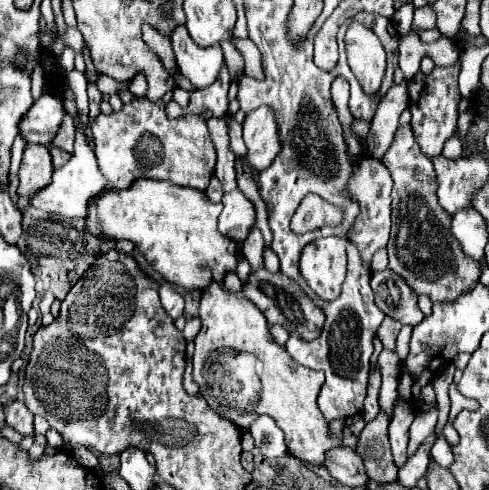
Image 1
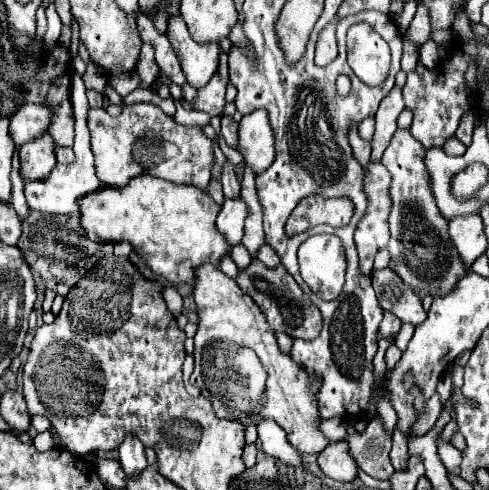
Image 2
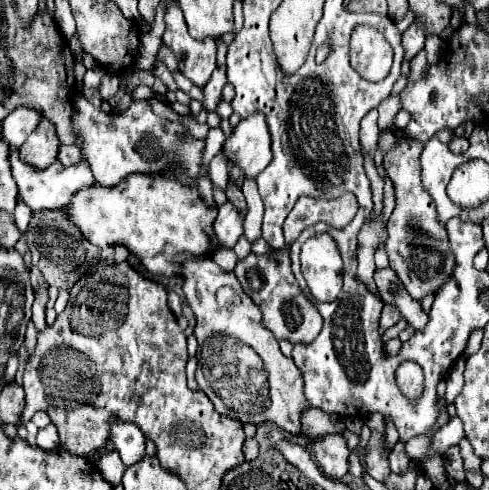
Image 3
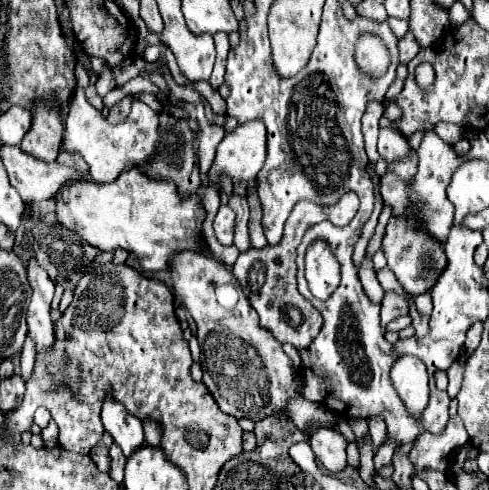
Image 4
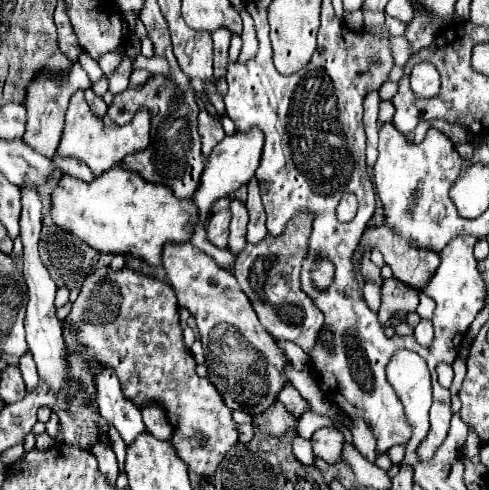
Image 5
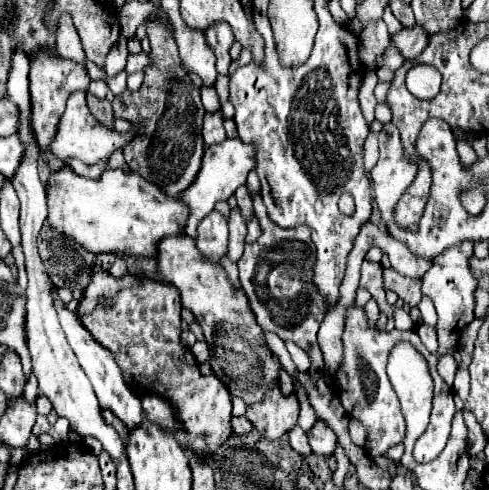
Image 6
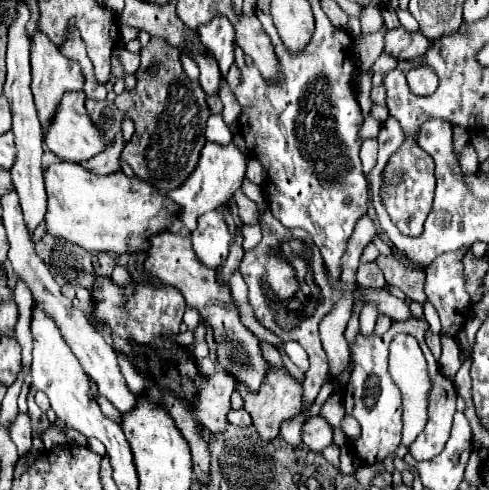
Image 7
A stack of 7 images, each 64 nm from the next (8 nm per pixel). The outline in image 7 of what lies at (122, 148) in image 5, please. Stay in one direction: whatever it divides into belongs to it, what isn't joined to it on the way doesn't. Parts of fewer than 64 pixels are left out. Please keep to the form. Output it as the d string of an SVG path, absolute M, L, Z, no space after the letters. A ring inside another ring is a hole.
M66 92L52 116L52 122L48 124L46 128L46 136L44 136L44 142L46 146L56 154L60 156L62 160L68 160L68 162L84 162L84 160L90 160L92 156L100 154L104 148L106 148L106 142L102 138L102 134L96 130L96 126L90 122L88 118L88 112L84 108L84 92Z

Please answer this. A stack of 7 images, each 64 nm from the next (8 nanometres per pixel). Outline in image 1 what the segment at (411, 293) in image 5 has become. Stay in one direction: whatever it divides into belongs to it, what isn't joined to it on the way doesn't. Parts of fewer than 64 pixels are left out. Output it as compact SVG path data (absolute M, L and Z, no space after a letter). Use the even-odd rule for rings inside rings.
M390 316L384 318L384 322L382 322L380 328L378 328L378 338L382 340L384 348L394 350L394 346L396 346L396 336L398 336L400 328L402 328L402 324L400 324L398 320L394 320L394 318L390 318Z

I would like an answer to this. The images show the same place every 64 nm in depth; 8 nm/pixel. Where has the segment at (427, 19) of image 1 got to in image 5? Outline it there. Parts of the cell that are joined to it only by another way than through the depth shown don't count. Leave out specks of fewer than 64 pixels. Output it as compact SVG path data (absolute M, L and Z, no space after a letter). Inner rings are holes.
M390 38L390 44L392 44L392 58L394 58L394 64L396 64L396 66L404 66L406 60L410 58L408 42L406 42L404 38Z

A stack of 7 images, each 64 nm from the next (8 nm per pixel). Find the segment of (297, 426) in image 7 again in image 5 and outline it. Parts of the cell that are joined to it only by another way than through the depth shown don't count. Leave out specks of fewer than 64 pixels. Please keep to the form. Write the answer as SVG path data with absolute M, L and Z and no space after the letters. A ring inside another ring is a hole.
M296 436L292 440L292 450L294 450L294 456L300 458L300 462L304 462L304 464L312 464L314 462L310 440L304 440L302 436Z

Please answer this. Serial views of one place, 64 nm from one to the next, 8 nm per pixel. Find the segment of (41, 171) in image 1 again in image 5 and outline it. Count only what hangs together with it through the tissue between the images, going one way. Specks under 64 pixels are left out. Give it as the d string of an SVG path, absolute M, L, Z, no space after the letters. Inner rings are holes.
M74 62L72 68L68 70L68 74L58 74L58 76L48 76L46 72L36 74L36 78L32 78L28 82L28 94L26 94L26 108L28 108L28 122L26 122L26 132L24 132L24 140L28 142L28 146L32 146L36 152L40 152L46 158L52 158L56 152L56 144L60 142L60 132L64 128L64 114L68 108L68 100L76 90L88 90L90 88L90 78L84 72L84 68Z

